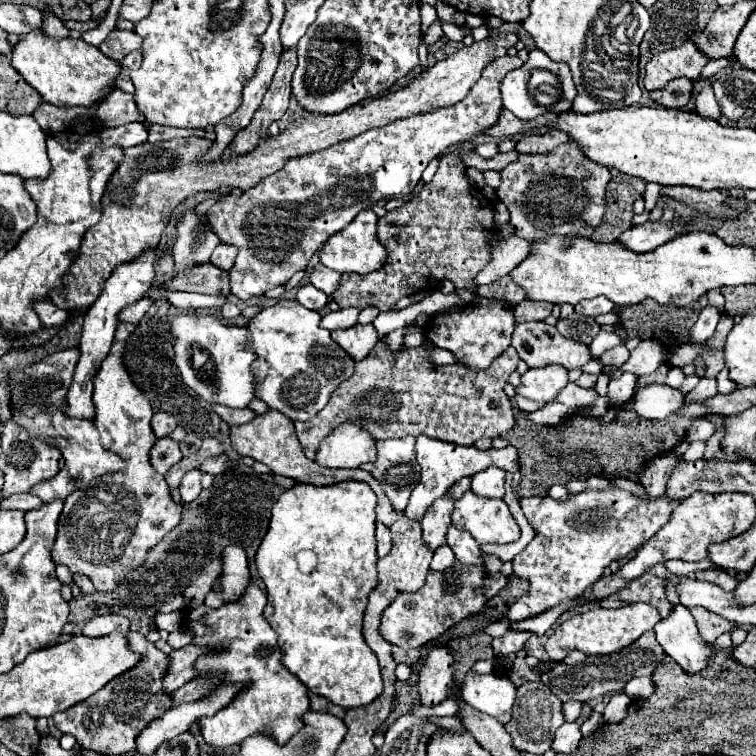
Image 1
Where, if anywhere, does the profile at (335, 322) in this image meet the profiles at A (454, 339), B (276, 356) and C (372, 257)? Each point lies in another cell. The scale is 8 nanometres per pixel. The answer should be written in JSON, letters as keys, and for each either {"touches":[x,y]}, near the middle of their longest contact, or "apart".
{"A":"apart","B":{"touches":[322,327]},"C":"apart"}

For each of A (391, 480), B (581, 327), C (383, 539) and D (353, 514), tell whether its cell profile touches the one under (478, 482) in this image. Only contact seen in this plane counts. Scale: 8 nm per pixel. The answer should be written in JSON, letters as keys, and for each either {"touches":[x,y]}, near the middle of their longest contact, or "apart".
{"A":"apart","B":"apart","C":"apart","D":"apart"}

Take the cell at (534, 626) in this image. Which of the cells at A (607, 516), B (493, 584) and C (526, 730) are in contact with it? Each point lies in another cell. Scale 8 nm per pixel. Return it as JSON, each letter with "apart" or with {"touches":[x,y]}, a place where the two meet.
{"A":{"touches":[542,613]},"B":"apart","C":"apart"}

